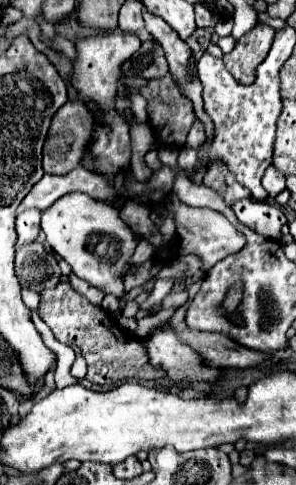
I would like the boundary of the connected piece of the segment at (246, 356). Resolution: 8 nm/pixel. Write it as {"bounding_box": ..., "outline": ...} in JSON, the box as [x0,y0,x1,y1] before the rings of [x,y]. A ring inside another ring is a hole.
{"bounding_box":[167,305,265,367],"outline":[[[181,305],[175,309],[175,313],[167,319],[167,325],[177,337],[181,337],[187,345],[191,345],[201,357],[213,365],[213,367],[253,367],[265,359],[263,353],[257,353],[253,349],[247,349],[243,345],[237,345],[231,337],[223,333],[203,333],[193,331],[185,323],[185,307]]]}

